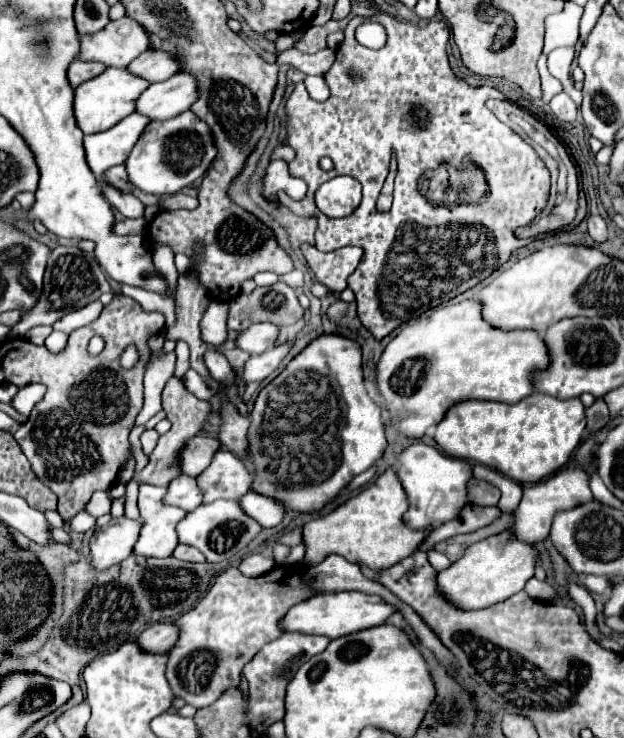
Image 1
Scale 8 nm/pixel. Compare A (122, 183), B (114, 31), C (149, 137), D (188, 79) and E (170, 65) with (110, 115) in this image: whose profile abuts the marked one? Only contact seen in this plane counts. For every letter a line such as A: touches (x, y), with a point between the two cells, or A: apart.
A: apart
B: touches (118, 67)
C: apart
D: touches (140, 95)
E: touches (138, 75)

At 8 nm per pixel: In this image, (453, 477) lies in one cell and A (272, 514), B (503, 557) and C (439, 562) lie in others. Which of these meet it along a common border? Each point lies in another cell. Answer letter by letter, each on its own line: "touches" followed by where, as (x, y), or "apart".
A: apart
B: apart
C: apart

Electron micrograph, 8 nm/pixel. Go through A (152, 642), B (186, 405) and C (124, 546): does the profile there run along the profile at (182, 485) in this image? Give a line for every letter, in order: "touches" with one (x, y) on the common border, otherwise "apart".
A: apart
B: touches (173, 479)
C: apart

